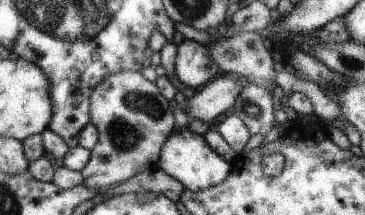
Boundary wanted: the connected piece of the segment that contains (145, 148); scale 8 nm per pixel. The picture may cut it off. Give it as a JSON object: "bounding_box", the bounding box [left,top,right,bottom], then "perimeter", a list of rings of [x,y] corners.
{"bounding_box":[81,71,175,192],"perimeter":[[[120,71],[107,76],[94,88],[90,97],[91,123],[98,129],[99,139],[91,150],[88,164],[81,170],[84,177],[83,185],[101,192],[130,180],[140,172],[158,168],[163,144],[175,130],[175,120],[170,101],[160,93],[156,83],[148,81],[141,71]]]}

